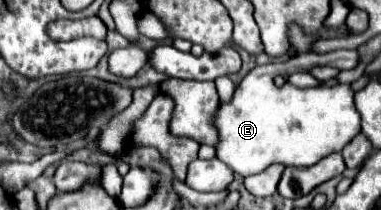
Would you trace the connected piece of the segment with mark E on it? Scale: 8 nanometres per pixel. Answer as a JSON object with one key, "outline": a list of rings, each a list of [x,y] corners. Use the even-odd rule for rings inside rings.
{"outline":[[[274,65],[254,67],[234,89],[234,95],[228,103],[220,103],[214,113],[214,127],[218,129],[218,145],[216,157],[224,161],[234,173],[246,177],[254,173],[262,173],[270,165],[296,165],[310,167],[318,163],[322,157],[342,151],[358,133],[360,133],[360,113],[354,107],[354,91],[348,83],[332,85],[332,87],[314,87],[300,89],[290,85],[288,81],[282,87],[276,87],[274,81]]]}

